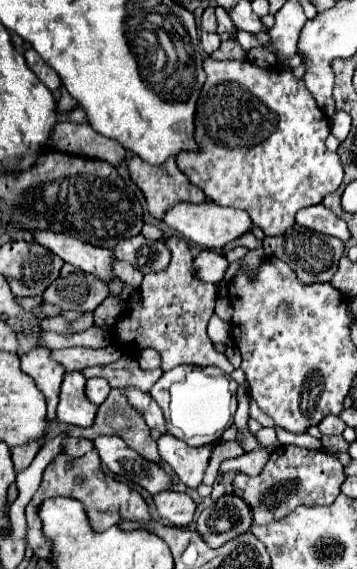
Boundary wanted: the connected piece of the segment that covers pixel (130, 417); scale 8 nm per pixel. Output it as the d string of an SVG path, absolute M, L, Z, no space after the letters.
M112 389L110 395L108 395L108 399L98 407L96 421L92 423L92 429L80 429L80 427L64 425L58 419L54 419L54 423L50 423L50 437L58 435L60 431L66 431L66 433L70 433L74 437L80 435L80 437L86 437L86 439L92 439L92 441L96 437L100 437L100 435L118 435L118 437L122 437L126 441L128 447L132 447L136 453L140 453L146 461L152 461L152 463L158 463L158 465L162 463L160 455L158 455L158 449L156 449L156 441L150 437L148 425L144 423L144 419L140 417L140 413L134 407L128 405L128 401L126 401L126 397L124 397L124 393L120 389Z

